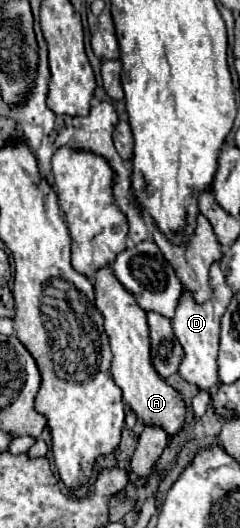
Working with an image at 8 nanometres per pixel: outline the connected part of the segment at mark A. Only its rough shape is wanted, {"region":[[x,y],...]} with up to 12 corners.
{"region":[[96,271],[112,377],[146,425],[184,425],[180,395],[154,371],[146,311]]}

